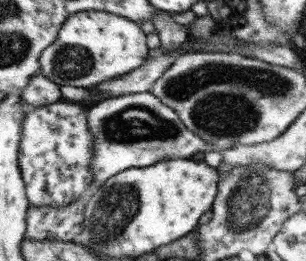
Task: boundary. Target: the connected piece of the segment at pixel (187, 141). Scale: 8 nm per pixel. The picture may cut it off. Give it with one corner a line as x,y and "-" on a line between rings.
151,91
97,102
88,109
87,124
93,134
93,181
88,194
131,167
147,167
167,159
189,159
199,151
217,150
213,144
189,130
177,113
152,95

